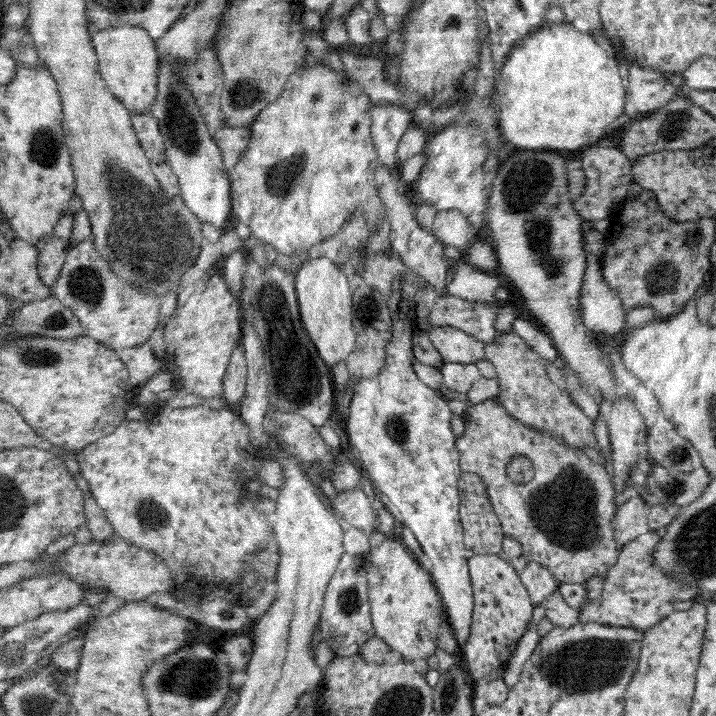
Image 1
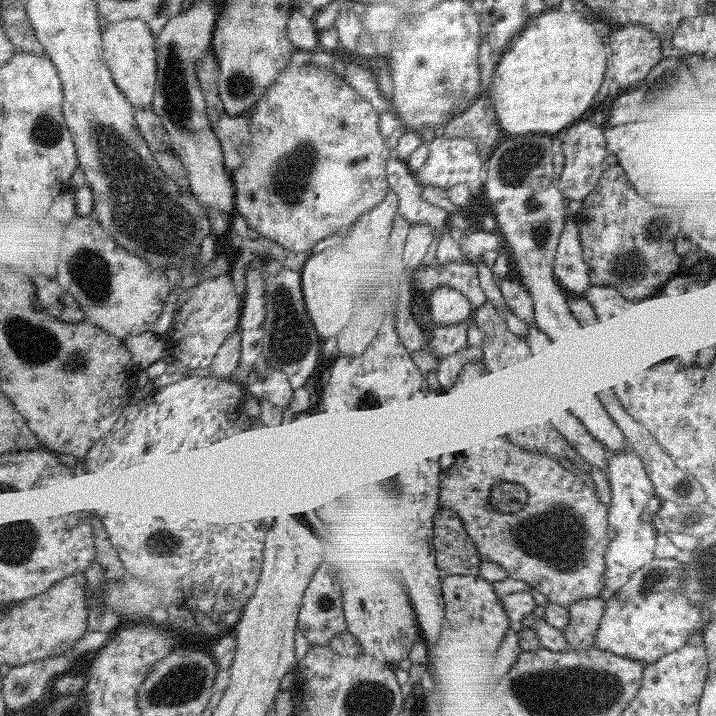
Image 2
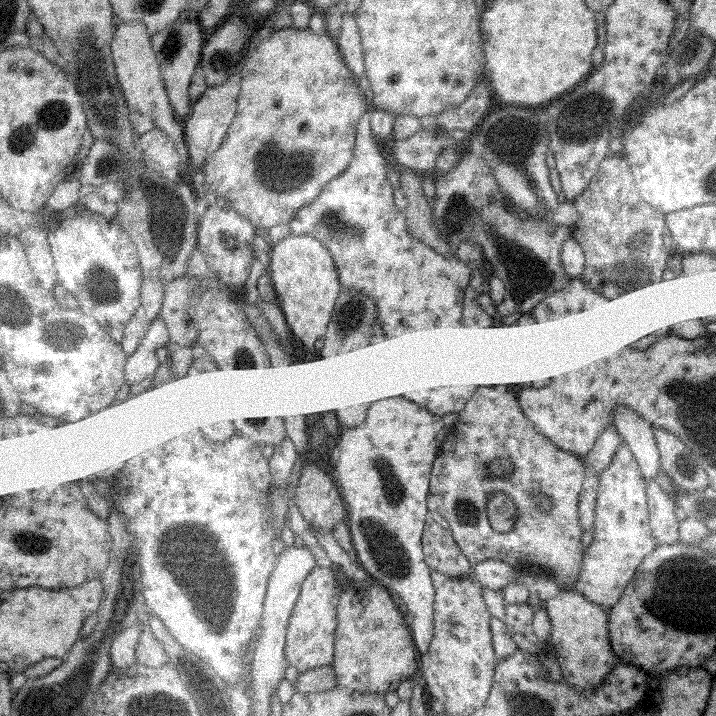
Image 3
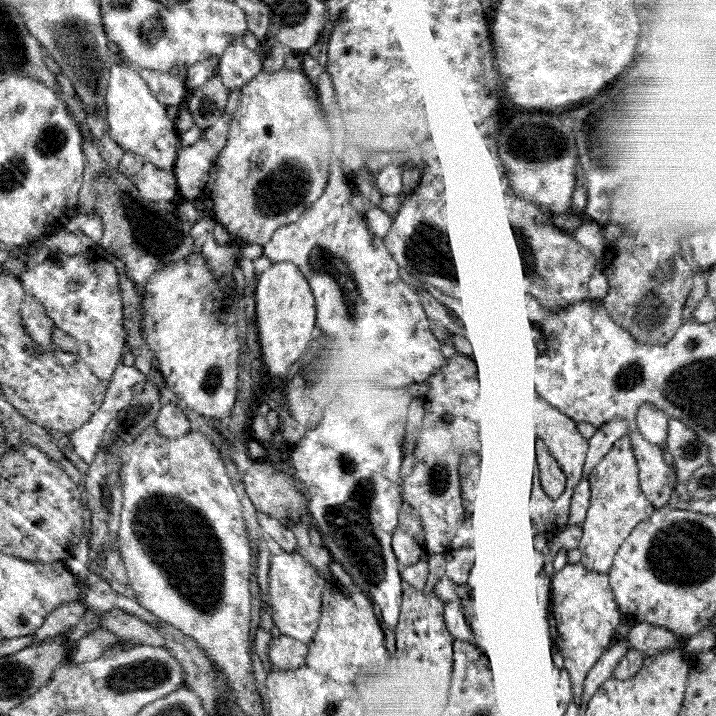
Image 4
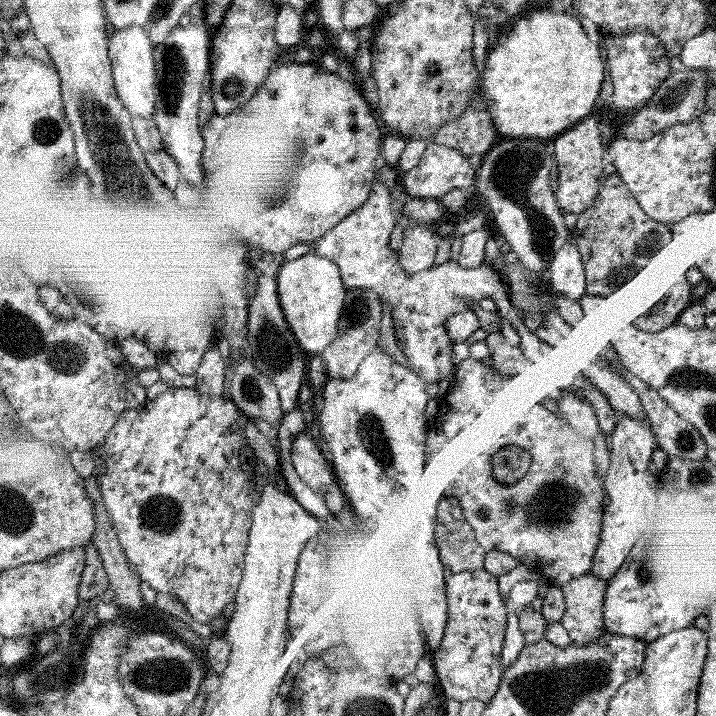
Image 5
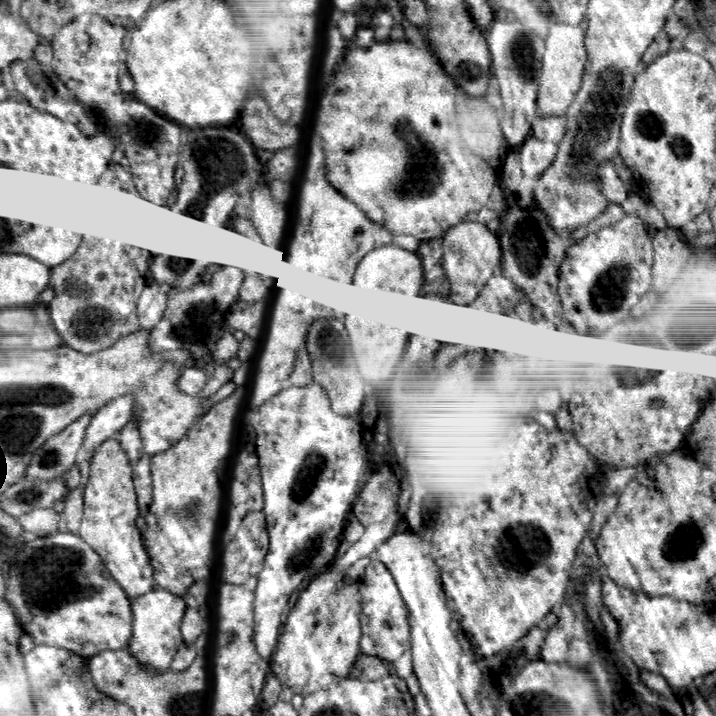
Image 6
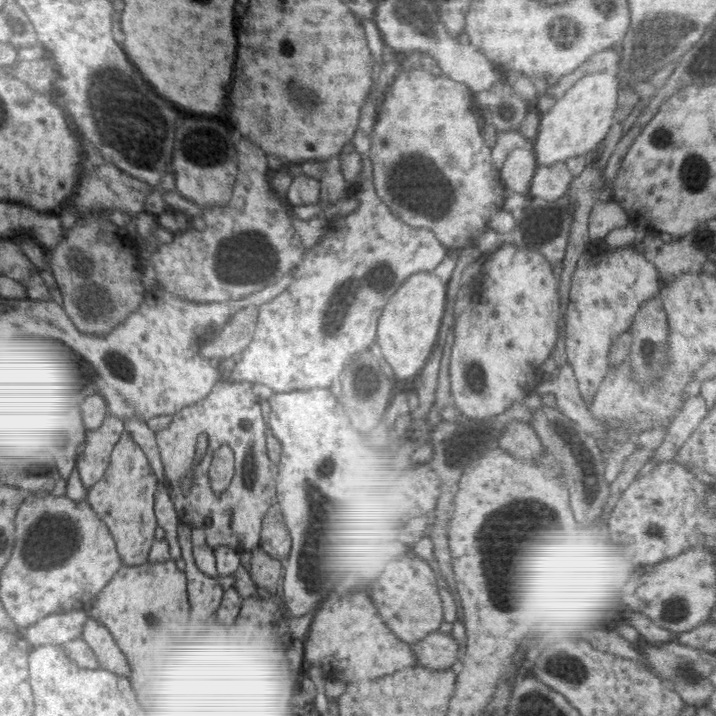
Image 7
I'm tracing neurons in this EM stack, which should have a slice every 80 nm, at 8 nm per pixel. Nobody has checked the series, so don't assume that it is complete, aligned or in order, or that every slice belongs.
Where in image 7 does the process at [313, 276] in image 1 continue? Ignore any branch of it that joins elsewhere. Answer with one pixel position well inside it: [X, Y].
[407, 328]

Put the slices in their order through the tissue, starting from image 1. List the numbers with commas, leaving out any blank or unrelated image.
1, 2, 5, 6, 3, 4, 7

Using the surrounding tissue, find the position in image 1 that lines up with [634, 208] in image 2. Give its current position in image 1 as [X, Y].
[663, 221]

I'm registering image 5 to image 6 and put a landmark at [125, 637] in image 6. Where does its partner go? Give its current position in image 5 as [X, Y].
[613, 619]

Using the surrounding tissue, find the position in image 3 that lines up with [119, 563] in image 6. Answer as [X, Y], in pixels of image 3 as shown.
[617, 574]

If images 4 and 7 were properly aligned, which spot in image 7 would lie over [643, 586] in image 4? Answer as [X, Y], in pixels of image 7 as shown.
[83, 576]

